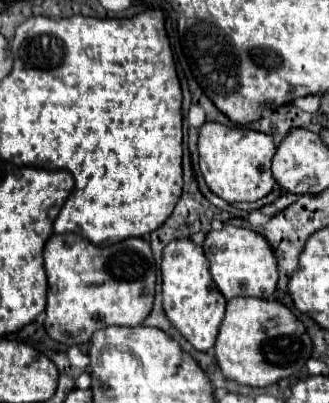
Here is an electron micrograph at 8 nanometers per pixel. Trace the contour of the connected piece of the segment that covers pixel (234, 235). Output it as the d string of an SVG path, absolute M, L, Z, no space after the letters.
M223 226L221 230L211 230L207 234L203 248L211 264L213 282L227 300L235 296L257 296L257 298L273 296L279 280L277 258L273 248L267 244L267 240L261 234L249 228Z

